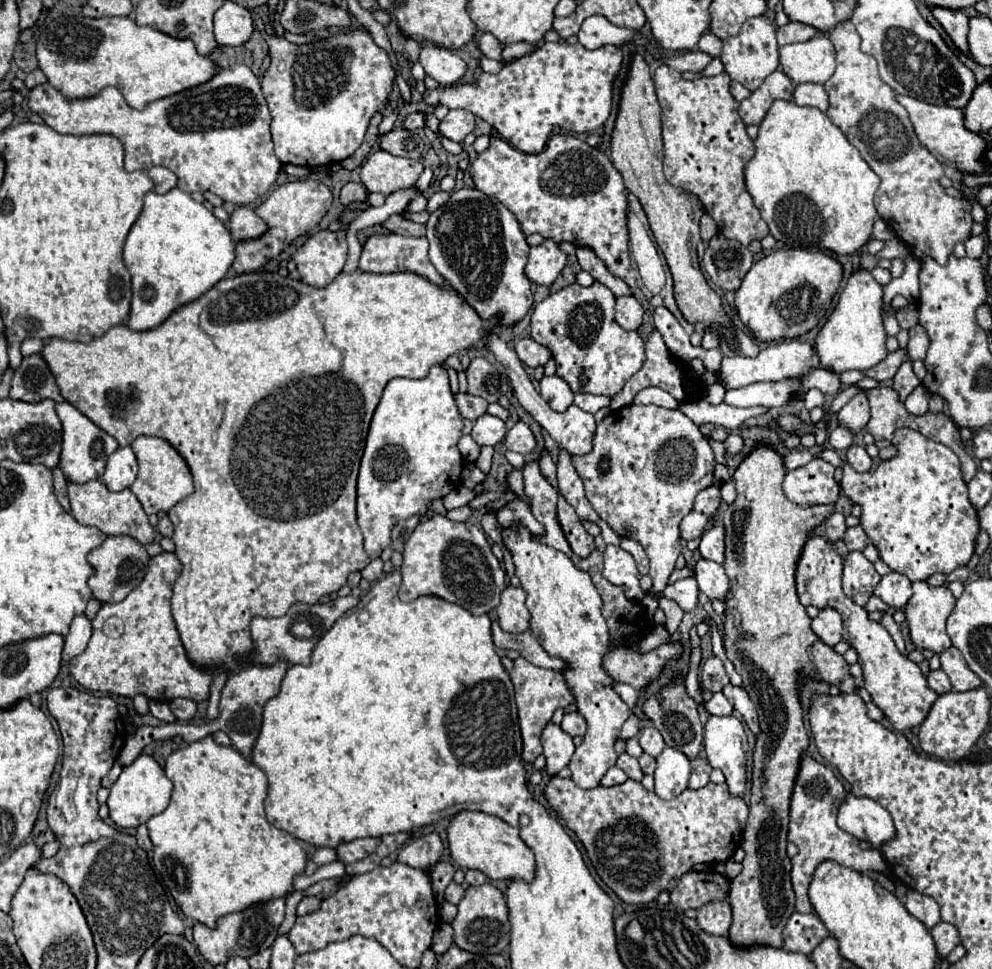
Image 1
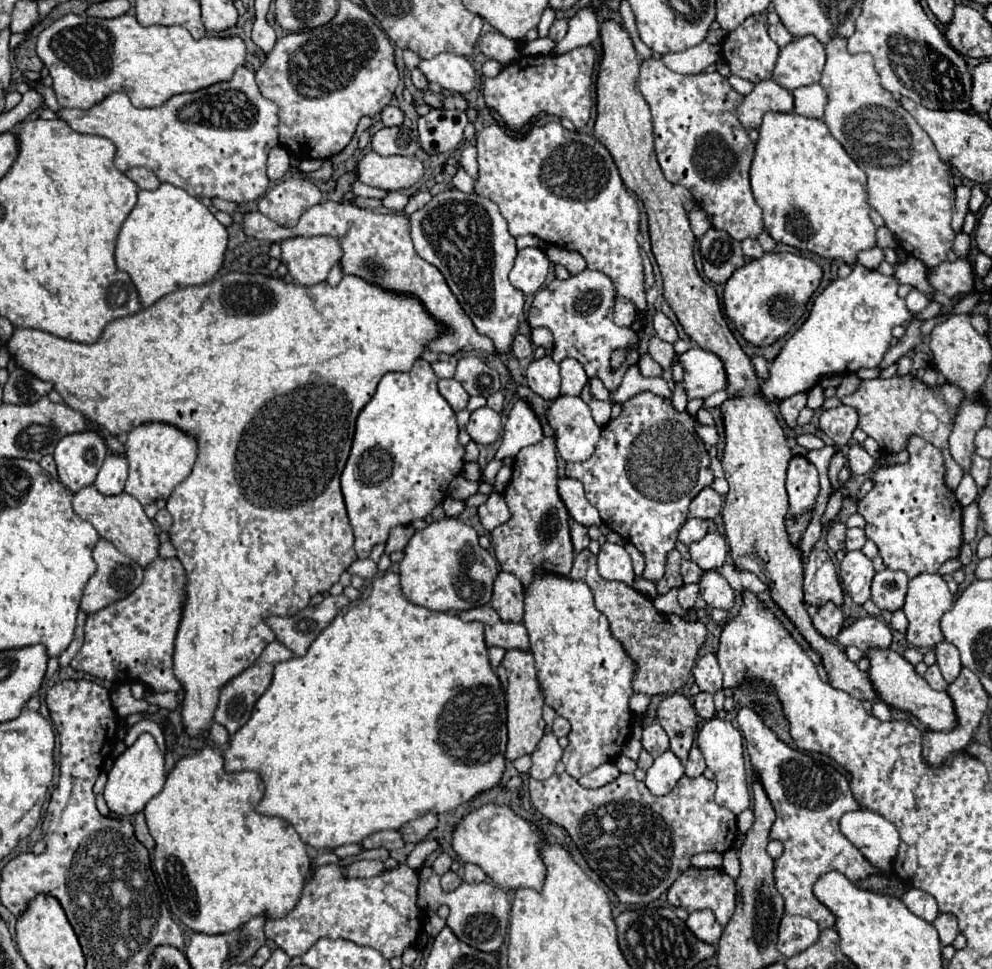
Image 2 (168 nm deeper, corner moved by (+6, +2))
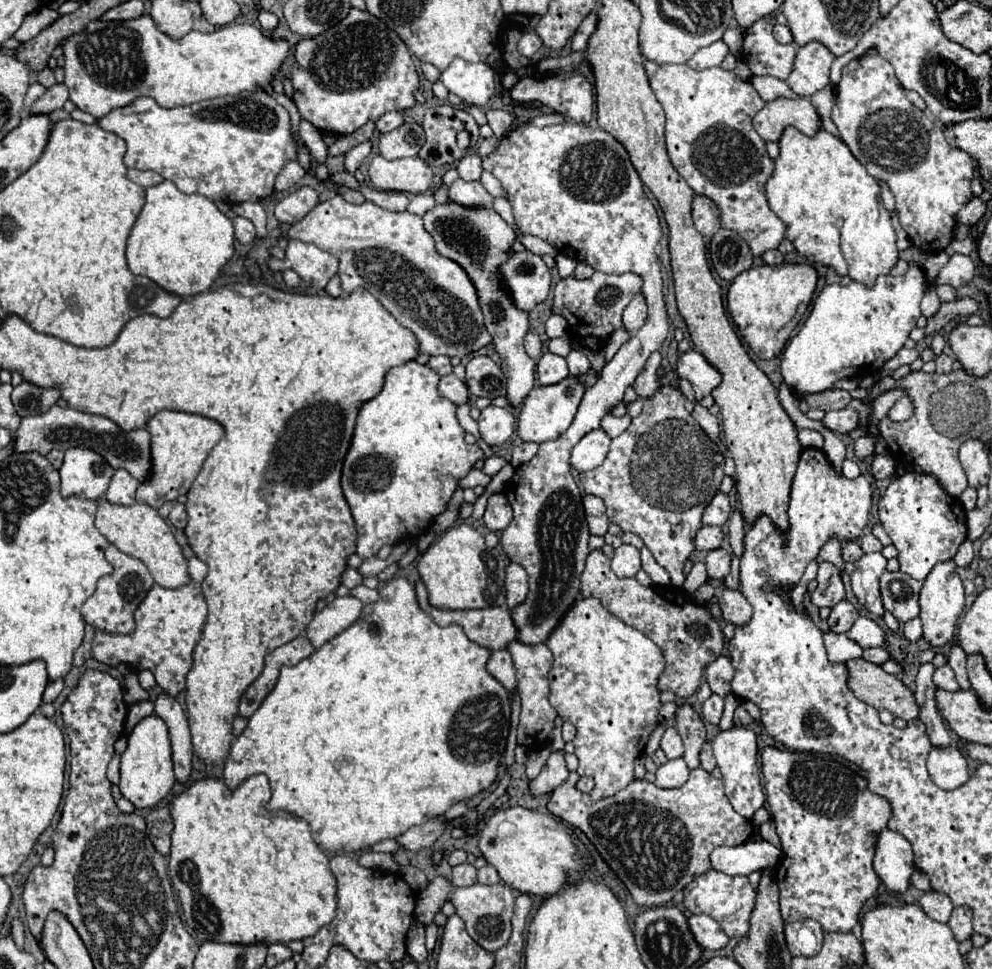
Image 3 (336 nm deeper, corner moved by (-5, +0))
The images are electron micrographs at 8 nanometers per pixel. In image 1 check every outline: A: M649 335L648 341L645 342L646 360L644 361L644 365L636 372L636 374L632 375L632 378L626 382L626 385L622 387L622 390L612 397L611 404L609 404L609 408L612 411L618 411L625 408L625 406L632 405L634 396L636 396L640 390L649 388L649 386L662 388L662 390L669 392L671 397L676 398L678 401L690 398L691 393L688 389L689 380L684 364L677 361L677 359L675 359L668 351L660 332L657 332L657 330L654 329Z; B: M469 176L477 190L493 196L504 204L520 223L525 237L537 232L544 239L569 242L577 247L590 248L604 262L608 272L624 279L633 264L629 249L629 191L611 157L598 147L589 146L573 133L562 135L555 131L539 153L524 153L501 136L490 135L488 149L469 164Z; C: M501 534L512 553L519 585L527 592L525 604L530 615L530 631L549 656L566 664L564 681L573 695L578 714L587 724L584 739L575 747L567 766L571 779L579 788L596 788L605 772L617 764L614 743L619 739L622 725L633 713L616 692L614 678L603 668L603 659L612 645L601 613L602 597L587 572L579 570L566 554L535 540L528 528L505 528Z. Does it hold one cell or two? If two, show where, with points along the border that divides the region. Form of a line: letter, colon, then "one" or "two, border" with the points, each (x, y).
A: one
B: one
C: one

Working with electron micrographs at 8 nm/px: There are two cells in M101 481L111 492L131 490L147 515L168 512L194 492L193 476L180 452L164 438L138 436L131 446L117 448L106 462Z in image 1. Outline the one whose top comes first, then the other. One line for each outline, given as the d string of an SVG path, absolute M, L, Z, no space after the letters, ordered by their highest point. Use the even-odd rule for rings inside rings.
M138 436L136 440L133 440L131 447L136 455L139 472L129 490L136 495L147 515L168 512L180 500L184 500L186 496L190 496L194 492L190 467L180 452L167 440L157 438L157 436Z
M131 446L117 448L106 462L101 481L111 492L127 490L136 481L139 467Z

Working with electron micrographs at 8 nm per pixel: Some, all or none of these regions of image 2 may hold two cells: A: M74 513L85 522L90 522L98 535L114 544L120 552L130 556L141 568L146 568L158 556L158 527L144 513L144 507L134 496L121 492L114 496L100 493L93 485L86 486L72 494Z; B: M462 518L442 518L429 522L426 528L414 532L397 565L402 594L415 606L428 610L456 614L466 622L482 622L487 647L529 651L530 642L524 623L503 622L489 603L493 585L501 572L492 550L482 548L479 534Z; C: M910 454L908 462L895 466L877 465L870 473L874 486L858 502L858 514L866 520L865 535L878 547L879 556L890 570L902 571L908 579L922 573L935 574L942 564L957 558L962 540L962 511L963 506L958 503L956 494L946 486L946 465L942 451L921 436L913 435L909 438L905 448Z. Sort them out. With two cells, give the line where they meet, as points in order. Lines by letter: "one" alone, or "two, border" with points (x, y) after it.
A: one
B: two, border (488, 605), (477, 605), (469, 609), (463, 609), (456, 614)
C: one

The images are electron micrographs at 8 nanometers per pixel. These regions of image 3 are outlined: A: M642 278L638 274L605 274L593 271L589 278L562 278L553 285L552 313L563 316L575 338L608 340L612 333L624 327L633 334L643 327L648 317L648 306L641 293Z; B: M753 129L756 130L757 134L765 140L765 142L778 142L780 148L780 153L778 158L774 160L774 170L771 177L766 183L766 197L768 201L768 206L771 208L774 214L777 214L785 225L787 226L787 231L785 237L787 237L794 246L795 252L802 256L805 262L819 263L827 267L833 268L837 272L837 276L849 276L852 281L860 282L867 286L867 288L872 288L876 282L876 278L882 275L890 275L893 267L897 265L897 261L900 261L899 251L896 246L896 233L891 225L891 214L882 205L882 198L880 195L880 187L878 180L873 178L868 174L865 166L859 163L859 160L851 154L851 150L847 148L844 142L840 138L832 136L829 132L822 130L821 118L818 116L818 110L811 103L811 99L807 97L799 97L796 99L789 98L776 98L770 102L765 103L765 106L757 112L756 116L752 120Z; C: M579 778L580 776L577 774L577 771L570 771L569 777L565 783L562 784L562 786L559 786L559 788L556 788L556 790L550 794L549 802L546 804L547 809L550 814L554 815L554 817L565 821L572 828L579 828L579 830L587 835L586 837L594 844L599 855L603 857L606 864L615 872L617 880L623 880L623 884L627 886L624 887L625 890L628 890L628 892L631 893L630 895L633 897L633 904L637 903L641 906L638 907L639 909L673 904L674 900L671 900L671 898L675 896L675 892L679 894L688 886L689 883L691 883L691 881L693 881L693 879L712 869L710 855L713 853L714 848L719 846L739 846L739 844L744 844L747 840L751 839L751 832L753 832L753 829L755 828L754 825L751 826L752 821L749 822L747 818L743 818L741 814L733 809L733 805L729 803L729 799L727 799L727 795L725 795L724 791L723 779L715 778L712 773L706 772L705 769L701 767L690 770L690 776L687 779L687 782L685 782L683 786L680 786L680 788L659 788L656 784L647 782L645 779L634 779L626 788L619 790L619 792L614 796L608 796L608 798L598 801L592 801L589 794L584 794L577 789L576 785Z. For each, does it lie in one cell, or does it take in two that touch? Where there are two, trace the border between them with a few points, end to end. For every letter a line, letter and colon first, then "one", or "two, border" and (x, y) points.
A: two, border (640, 293), (622, 310), (621, 322), (623, 326)
B: two, border (821, 130), (810, 136), (788, 126), (778, 139), (778, 143)
C: one

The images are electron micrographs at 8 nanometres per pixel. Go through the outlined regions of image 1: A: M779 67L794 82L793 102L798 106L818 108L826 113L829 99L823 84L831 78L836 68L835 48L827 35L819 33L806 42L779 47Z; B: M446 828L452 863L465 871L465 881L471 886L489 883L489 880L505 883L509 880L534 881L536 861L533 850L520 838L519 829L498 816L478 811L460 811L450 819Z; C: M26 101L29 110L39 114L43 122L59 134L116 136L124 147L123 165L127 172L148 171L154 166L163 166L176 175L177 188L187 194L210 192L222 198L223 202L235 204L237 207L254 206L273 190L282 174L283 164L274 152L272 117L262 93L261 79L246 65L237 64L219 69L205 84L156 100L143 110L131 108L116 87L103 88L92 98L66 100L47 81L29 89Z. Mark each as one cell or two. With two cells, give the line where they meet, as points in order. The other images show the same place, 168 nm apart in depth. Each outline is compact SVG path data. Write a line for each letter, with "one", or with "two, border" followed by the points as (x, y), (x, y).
A: two, border (795, 85), (805, 82), (820, 83), (822, 85)
B: two, border (465, 871), (467, 869), (479, 869), (490, 879)
C: one

